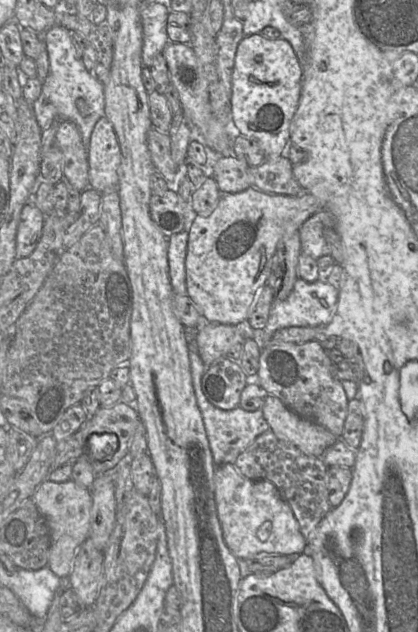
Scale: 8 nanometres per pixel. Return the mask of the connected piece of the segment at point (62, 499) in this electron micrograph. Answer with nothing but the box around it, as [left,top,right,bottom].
[33,479,92,578]

